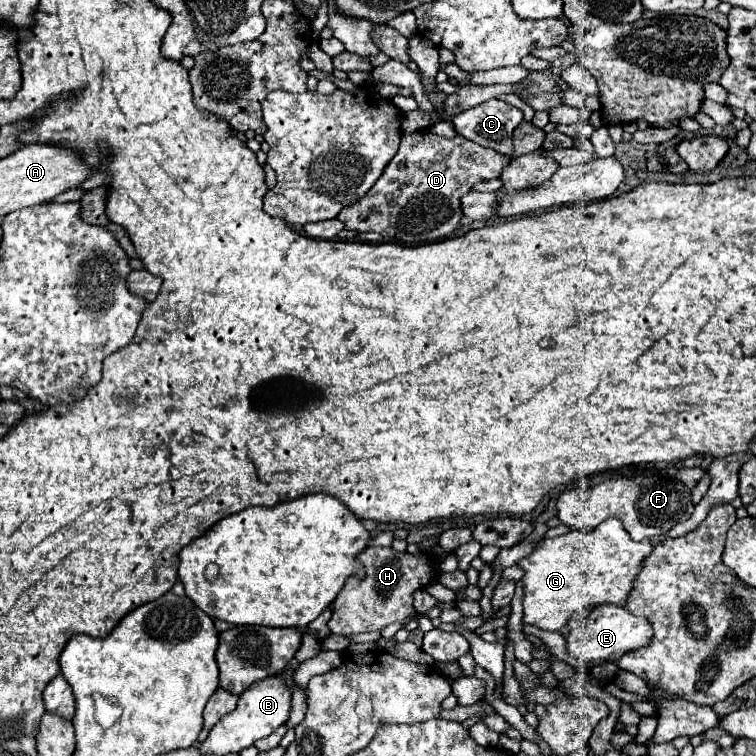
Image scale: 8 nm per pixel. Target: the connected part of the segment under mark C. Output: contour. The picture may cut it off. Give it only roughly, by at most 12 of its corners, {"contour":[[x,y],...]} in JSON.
{"contour":[[487,100],[453,118],[457,134],[499,154],[523,112]]}

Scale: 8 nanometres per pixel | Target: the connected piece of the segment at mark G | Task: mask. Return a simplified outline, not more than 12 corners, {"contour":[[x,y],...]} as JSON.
{"contour":[[617,518],[517,562],[523,622],[625,606],[649,540]]}

